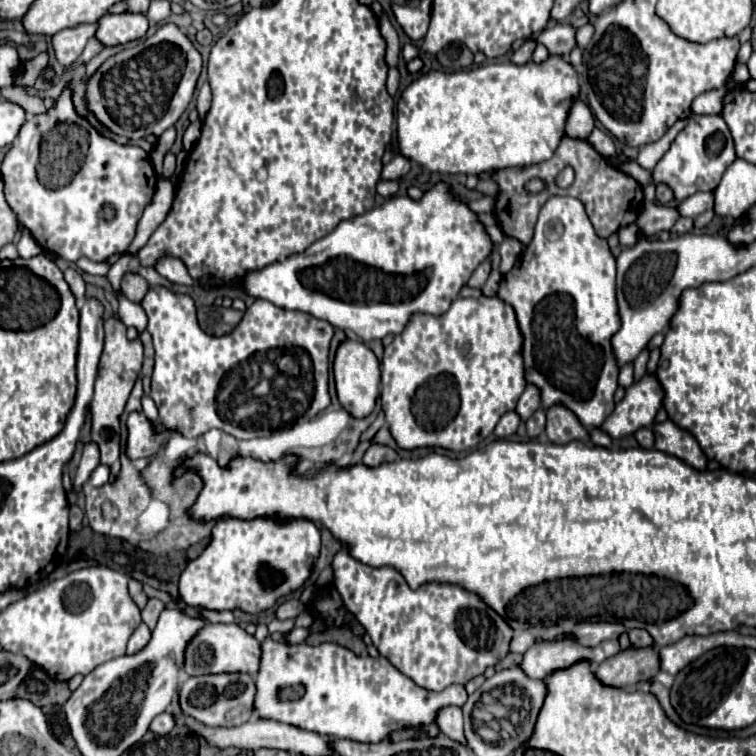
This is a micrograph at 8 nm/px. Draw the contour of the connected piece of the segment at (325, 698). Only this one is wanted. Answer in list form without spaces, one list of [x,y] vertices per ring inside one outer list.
[[[271,638],[261,642],[261,660],[255,676],[255,712],[261,718],[271,718],[277,722],[285,722],[303,730],[311,730],[331,738],[349,738],[357,742],[381,742],[389,738],[393,730],[423,726],[435,720],[435,712],[447,704],[463,706],[467,700],[467,692],[461,684],[451,684],[443,692],[431,692],[419,688],[411,678],[401,674],[387,658],[371,658],[371,656],[355,656],[351,650],[337,644],[279,644]]]

